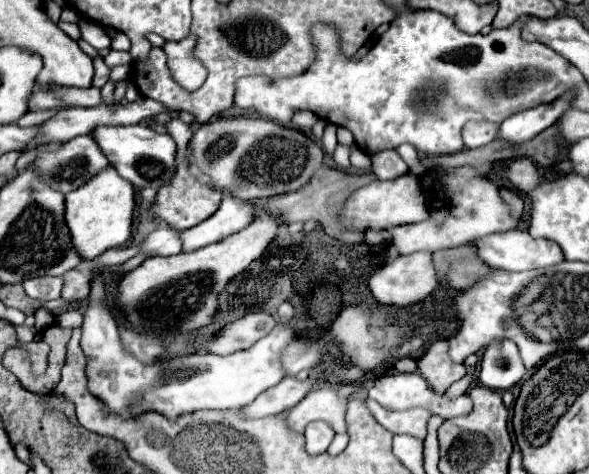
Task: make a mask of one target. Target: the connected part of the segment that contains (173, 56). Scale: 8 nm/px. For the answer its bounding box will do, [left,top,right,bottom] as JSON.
[164,35,206,91]

